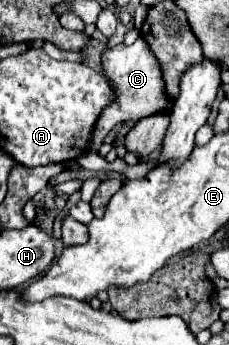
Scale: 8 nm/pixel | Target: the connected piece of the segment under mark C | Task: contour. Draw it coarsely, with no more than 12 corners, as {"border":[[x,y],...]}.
{"border":[[143,38],[103,52],[113,90],[91,150],[115,124],[171,106],[159,62]]}

